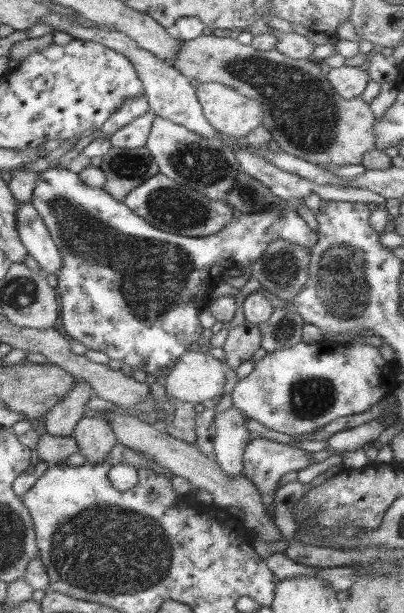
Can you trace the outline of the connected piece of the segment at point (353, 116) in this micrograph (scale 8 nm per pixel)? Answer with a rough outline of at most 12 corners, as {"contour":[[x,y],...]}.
{"contour":[[180,38],[189,80],[255,99],[280,149],[362,163],[375,117],[317,60],[235,38]]}

